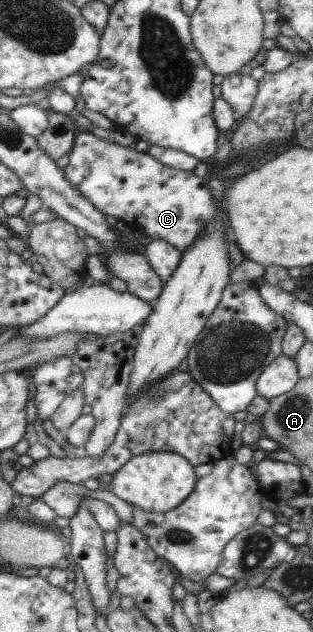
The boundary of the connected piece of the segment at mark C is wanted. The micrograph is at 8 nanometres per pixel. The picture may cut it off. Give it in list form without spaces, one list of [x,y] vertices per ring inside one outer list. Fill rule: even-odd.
[[[79,132],[68,156],[67,181],[101,213],[147,233],[152,241],[168,242],[185,253],[213,219],[215,195],[209,178],[166,166],[149,154],[99,138],[95,132]]]

